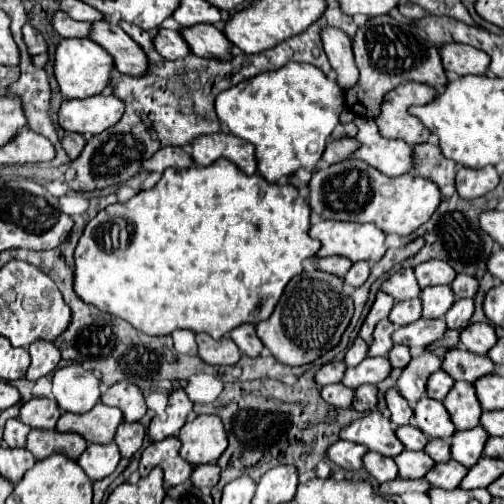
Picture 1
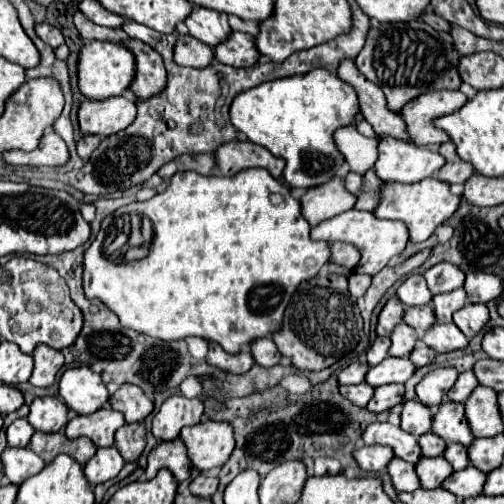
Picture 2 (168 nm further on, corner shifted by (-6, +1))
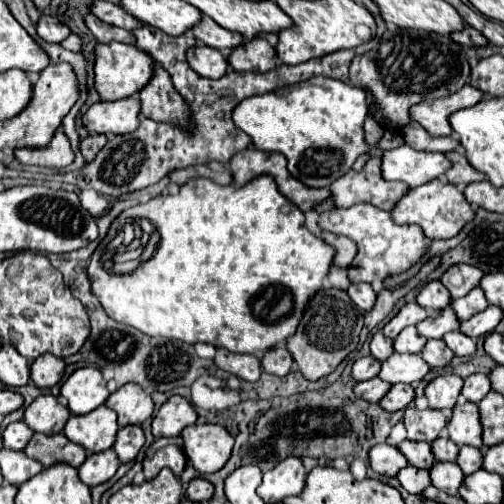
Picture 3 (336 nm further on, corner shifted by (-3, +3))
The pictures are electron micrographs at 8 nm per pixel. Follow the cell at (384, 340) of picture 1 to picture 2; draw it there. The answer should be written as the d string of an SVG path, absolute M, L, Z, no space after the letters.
M400 325L400 327L396 327L396 331L392 333L392 347L390 347L390 355L392 357L408 357L410 353L412 353L412 349L416 347L416 343L418 343L418 333L412 329L412 327L408 327L408 325Z

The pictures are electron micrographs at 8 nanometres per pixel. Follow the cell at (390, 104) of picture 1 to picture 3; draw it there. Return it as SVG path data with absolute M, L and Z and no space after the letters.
M465 85L449 97L423 101L423 103L413 105L411 119L417 121L433 137L445 137L445 135L453 133L453 129L447 121L449 115L463 109L463 107L471 107L471 105L479 103L481 99L483 99L483 91L479 91L471 85Z

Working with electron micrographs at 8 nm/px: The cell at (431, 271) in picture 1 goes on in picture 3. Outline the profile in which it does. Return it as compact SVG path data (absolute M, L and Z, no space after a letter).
M453 265L441 275L439 281L449 289L449 295L455 299L475 289L481 277L483 277L483 271L473 265Z

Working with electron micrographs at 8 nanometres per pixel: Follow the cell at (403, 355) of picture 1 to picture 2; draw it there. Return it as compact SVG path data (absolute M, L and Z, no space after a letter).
M418 341L416 351L412 351L410 359L416 363L416 367L424 367L424 365L430 365L436 359L436 355L438 353L432 347L426 347L422 341Z

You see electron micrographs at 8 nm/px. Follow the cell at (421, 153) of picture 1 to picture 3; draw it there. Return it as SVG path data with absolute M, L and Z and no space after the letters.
M449 151L449 153L445 153L445 155L447 155L449 161L451 161L451 169L449 169L449 173L445 173L445 179L447 179L449 183L453 183L453 185L457 185L457 187L461 189L461 187L465 187L467 183L473 183L473 181L481 181L481 179L483 179L483 175L469 165L469 161L465 159L463 153L459 153L459 151Z

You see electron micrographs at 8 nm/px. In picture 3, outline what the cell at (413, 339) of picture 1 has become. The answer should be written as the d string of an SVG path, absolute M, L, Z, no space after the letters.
M453 331L453 333L447 333L443 337L443 341L449 345L449 349L455 353L455 355L471 355L475 351L475 339L463 335L461 331Z

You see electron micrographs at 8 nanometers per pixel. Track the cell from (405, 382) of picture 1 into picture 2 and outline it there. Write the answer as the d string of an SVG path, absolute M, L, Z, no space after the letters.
M452 367L434 369L418 383L416 395L426 407L438 407L446 397L446 393L454 387L456 379L458 379L458 371Z

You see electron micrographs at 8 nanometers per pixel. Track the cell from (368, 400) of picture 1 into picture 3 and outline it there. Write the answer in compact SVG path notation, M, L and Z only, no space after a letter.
M397 383L389 389L389 393L379 401L379 405L385 411L399 411L405 409L413 399L413 387L405 385L405 383Z

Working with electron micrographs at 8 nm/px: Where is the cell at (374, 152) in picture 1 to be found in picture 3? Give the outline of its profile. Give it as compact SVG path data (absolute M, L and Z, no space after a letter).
M409 145L389 149L381 157L381 173L387 181L403 181L409 187L419 187L425 181L441 177L451 167L443 153L415 151Z

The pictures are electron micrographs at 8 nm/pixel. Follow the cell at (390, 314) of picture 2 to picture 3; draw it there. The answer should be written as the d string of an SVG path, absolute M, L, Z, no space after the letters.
M405 303L397 311L397 315L383 327L383 335L389 339L395 339L401 329L405 329L407 325L417 325L425 317L427 317L427 311L423 307L419 307L417 303Z

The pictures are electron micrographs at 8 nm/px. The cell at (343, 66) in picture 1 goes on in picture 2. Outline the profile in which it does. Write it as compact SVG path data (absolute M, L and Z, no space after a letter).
M354 61L340 63L338 77L356 89L356 93L360 95L360 111L364 115L364 121L368 121L372 125L372 129L376 131L378 137L394 137L394 139L412 143L412 139L408 137L404 119L386 107L386 99L384 99L384 93L380 91L380 87L376 87L372 81L364 79L364 75L360 75L360 71L356 71Z

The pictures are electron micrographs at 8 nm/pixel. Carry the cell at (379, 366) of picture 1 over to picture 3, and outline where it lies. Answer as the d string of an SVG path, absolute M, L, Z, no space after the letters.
M393 353L387 361L381 363L379 377L387 383L417 383L425 377L429 365L419 355Z

